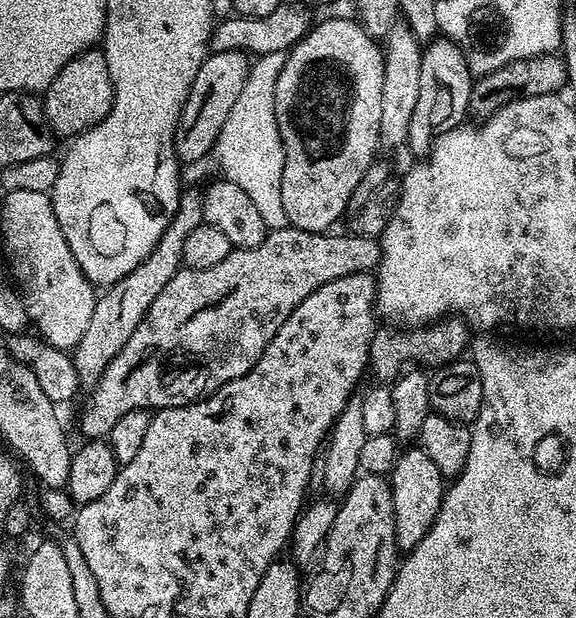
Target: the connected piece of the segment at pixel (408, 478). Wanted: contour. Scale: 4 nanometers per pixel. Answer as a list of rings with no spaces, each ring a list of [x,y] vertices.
[[[418,445],[400,450],[399,460],[391,470],[389,482],[393,493],[393,513],[395,514],[395,543],[400,552],[409,553],[429,533],[437,521],[445,494],[445,477],[437,464]]]

